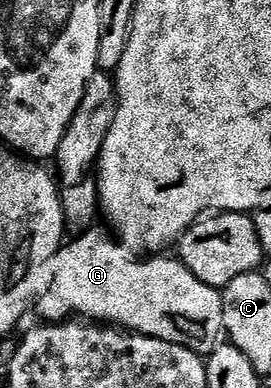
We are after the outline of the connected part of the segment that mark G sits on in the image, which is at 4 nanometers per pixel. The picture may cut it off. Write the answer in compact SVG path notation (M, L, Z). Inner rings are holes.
M98 232L67 240L55 255L54 278L46 294L44 289L36 301L43 322L61 323L75 317L90 323L105 323L145 337L164 339L164 343L183 345L199 355L209 354L223 340L224 311L219 290L200 283L173 256L150 255L139 259L124 251L109 232Z

